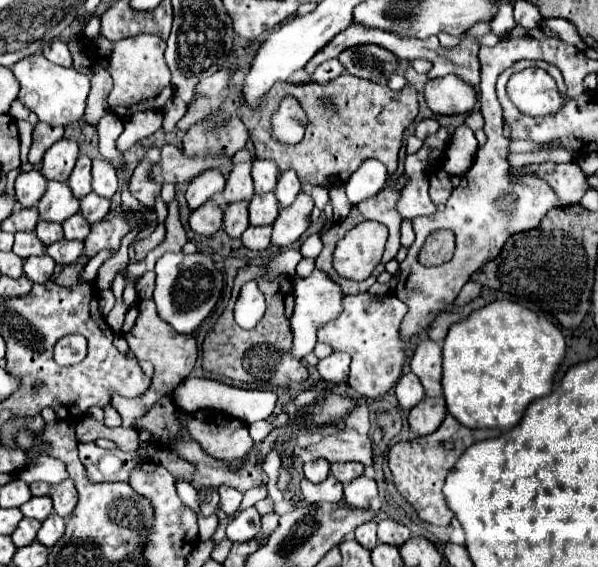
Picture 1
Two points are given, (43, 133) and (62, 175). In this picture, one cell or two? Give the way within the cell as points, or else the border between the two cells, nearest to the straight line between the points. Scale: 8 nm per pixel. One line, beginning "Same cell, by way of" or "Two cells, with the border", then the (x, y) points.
Two cells, with the border (38, 166), (41, 165), (42, 158), (48, 151), (48, 148), (51, 148), (52, 144), (55, 144), (64, 137)

